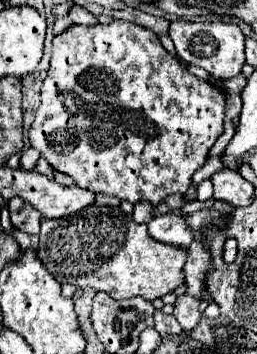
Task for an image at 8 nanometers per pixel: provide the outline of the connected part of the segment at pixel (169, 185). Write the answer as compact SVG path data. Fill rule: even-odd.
M115 19L109 25L101 25L101 23L89 25L89 27L71 25L61 35L53 37L51 67L43 81L41 105L37 109L33 125L29 127L29 143L31 143L31 147L39 147L41 157L45 157L53 169L69 175L79 187L89 189L93 193L113 195L113 197L119 197L121 201L129 201L133 205L139 201L149 201L151 205L157 207L165 201L165 197L169 197L173 193L179 193L179 195L187 193L187 189L191 187L191 175L199 167L203 167L203 163L207 161L209 149L213 147L217 137L223 133L225 107L227 107L227 95L223 93L223 89L217 85L211 85L207 81L201 81L195 75L191 75L187 69L183 69L181 63L161 45L161 39L155 33L151 33L149 29L143 29L141 25L135 25L135 23L123 21L123 19Z

